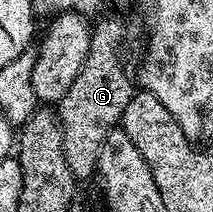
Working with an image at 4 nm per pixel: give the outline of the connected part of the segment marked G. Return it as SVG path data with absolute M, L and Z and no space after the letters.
M100 17L94 23L91 32L91 51L77 76L73 80L73 85L69 92L57 103L57 113L59 116L59 125L63 128L63 147L65 148L65 160L77 180L83 178L94 179L96 177L97 156L101 152L101 144L107 138L107 133L116 129L123 121L125 104L133 97L137 90L133 85L133 78L127 75L127 70L123 67L123 54L119 49L123 46L123 22L119 18Z

